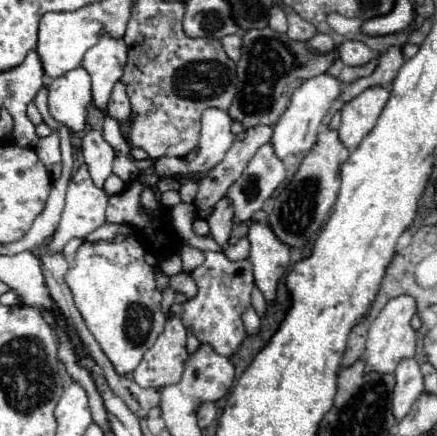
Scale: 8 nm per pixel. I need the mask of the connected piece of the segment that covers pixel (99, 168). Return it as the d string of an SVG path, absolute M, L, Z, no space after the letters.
M89 129L83 137L83 157L89 167L91 179L97 187L103 187L105 179L111 175L113 169L113 159L115 159L115 149L103 139L101 131Z

